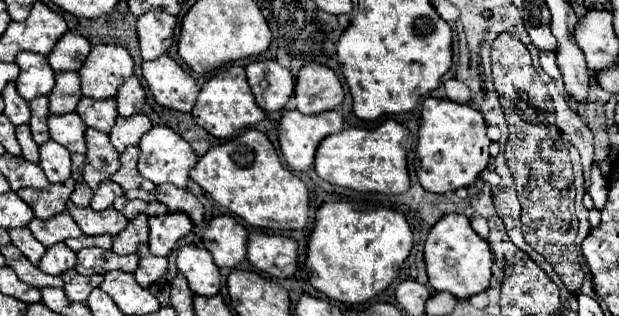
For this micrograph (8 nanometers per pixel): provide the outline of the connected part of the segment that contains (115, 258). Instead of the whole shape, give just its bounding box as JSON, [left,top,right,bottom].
[74,248,138,276]

